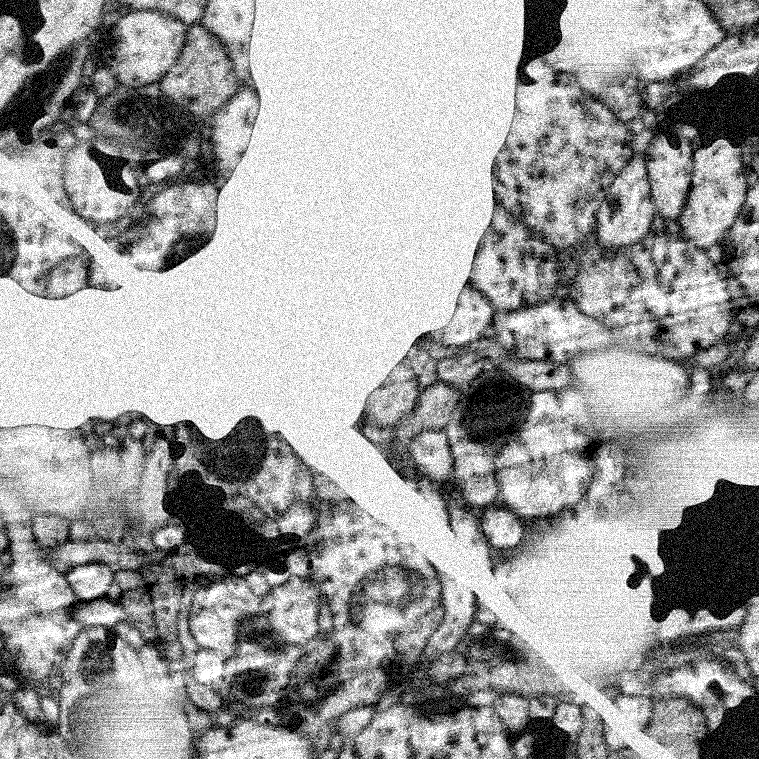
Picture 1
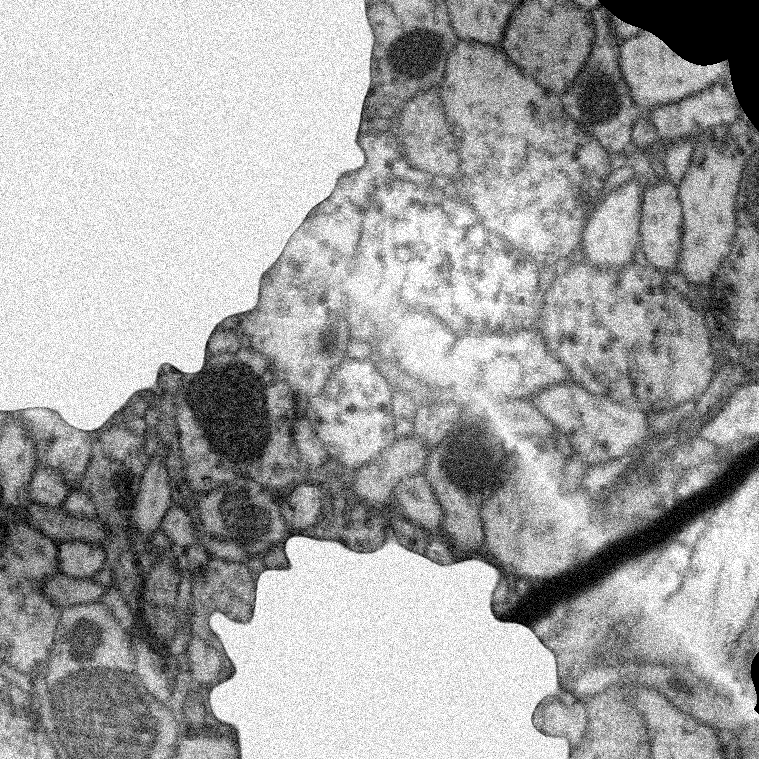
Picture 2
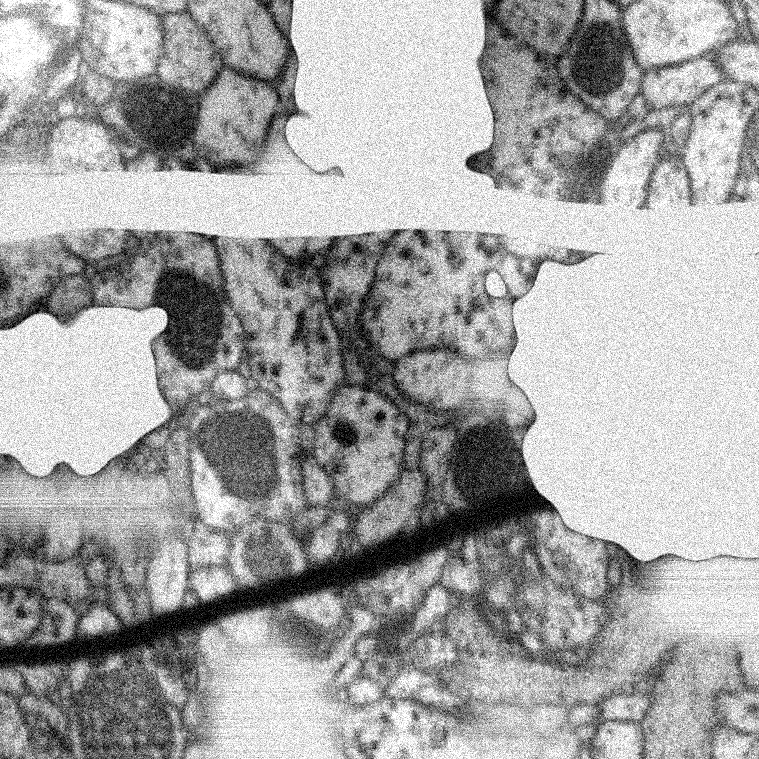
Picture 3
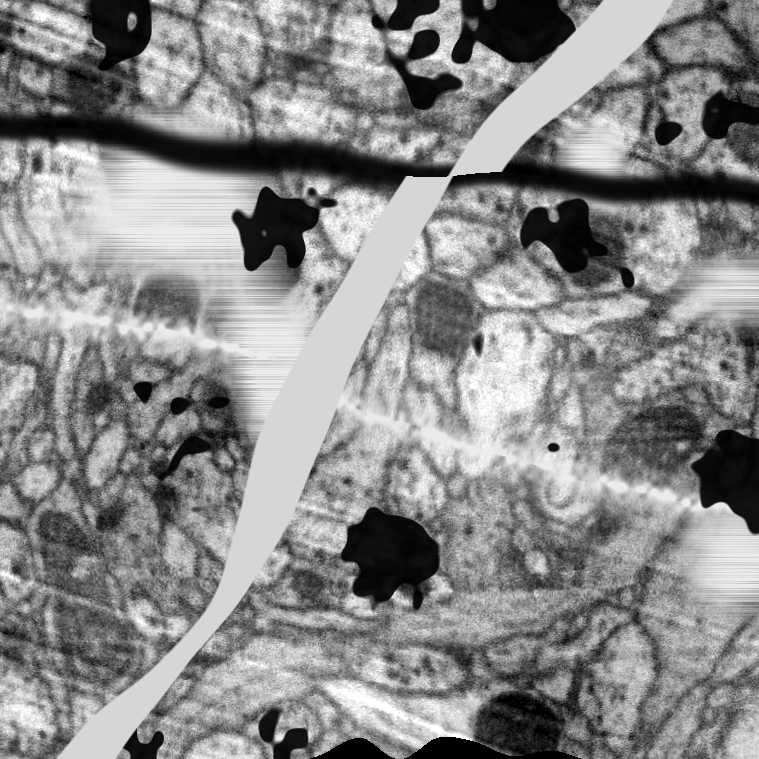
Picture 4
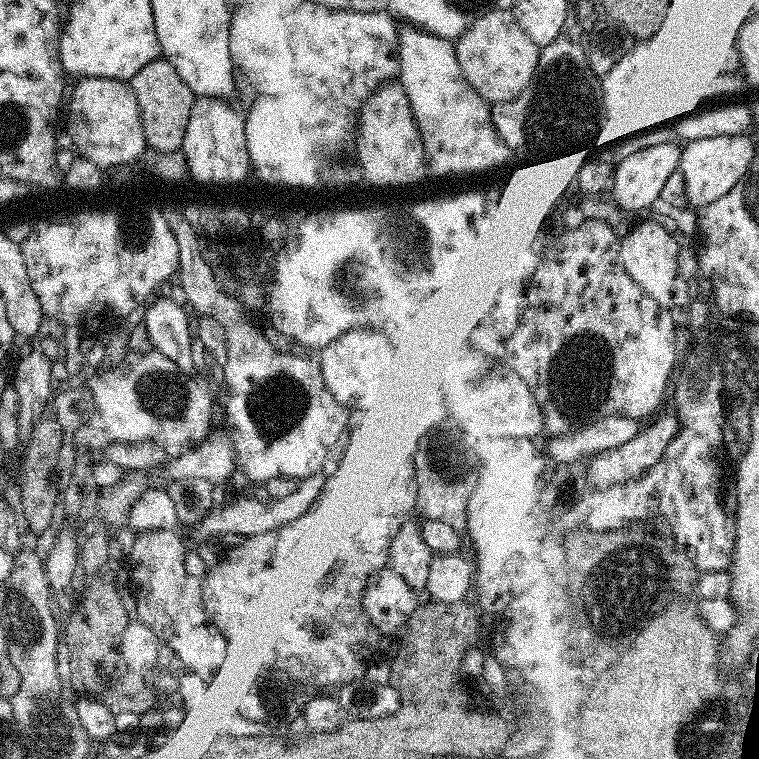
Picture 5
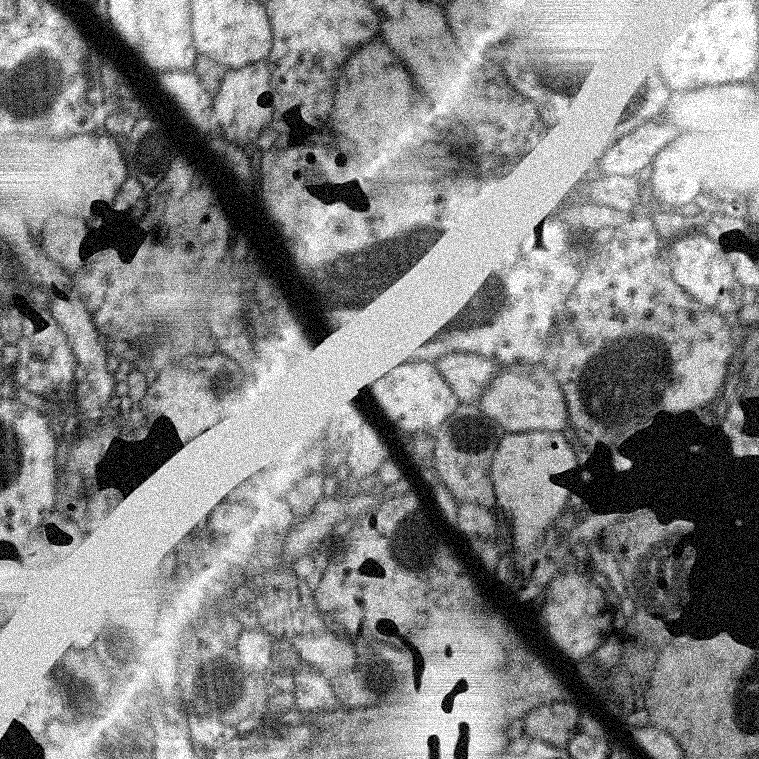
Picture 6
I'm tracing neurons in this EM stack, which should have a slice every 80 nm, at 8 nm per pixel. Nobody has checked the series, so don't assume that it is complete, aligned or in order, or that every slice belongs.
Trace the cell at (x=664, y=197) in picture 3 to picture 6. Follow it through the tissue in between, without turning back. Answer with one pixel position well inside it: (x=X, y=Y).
(x=698, y=264)

